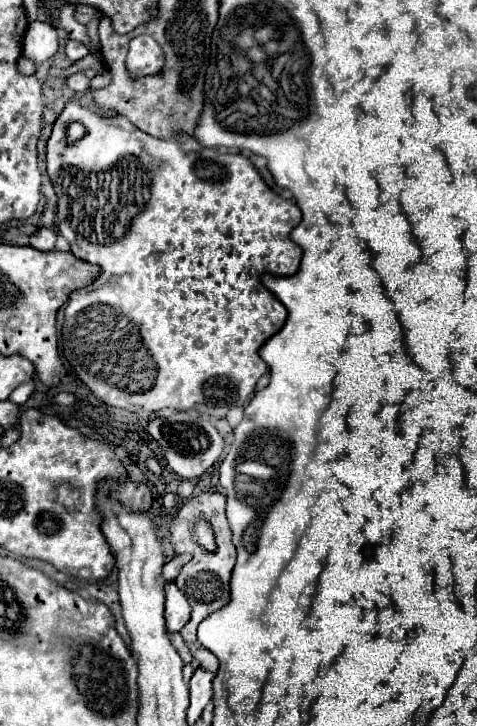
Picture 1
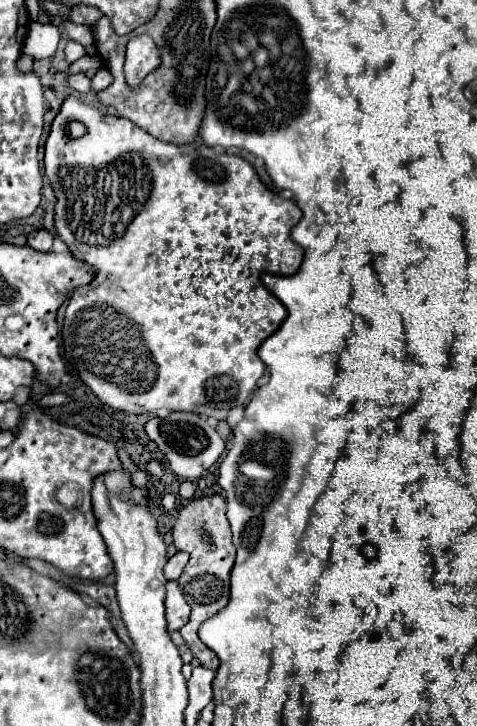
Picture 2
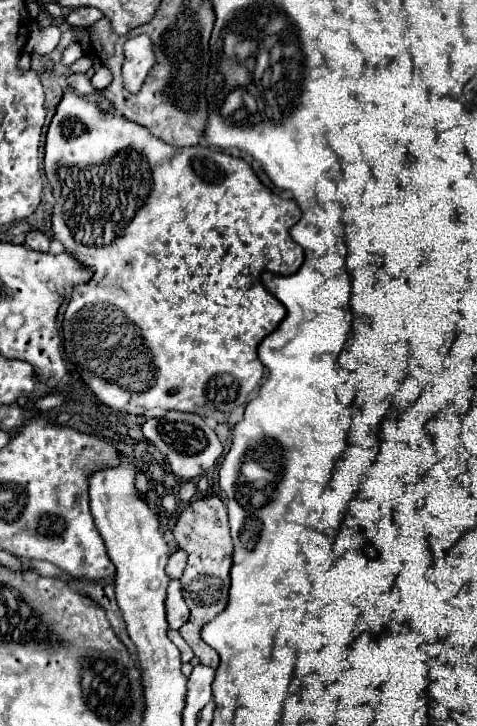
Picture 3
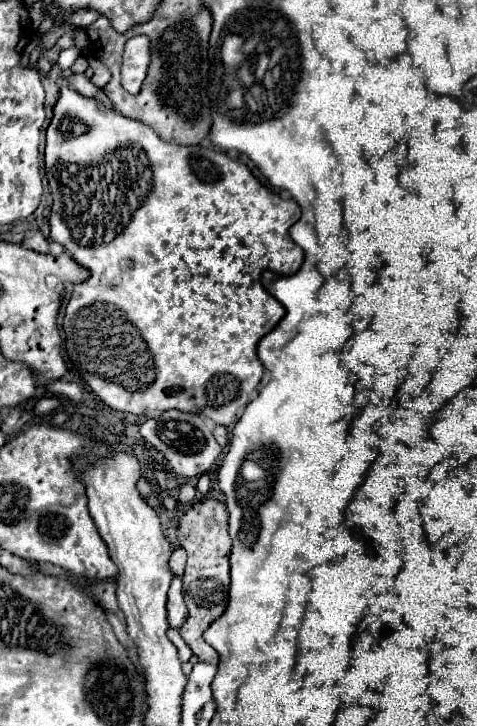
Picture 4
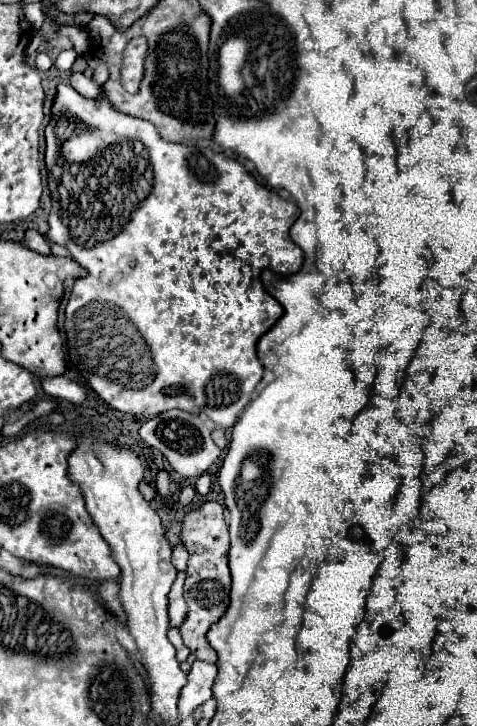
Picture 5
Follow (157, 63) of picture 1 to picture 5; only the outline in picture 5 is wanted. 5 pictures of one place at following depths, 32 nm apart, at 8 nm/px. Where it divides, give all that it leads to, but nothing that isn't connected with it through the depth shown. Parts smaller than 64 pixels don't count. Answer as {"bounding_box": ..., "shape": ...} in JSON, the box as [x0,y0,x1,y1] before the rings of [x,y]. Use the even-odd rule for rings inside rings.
{"bounding_box":[121,36,148,92],"shape":[[[139,36],[130,40],[123,53],[121,77],[125,89],[128,92],[136,92],[138,84],[144,74],[144,56],[147,54],[148,42],[144,36]]]}

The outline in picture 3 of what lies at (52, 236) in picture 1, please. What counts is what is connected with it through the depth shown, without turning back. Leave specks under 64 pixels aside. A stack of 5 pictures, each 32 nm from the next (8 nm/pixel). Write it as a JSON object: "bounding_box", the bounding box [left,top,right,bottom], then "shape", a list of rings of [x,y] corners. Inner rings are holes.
{"bounding_box":[24,230,50,252],"shape":[[[32,230],[26,234],[26,242],[24,246],[28,246],[30,250],[38,250],[38,252],[48,252],[48,244],[50,244],[50,238],[40,232],[40,230]]]}

